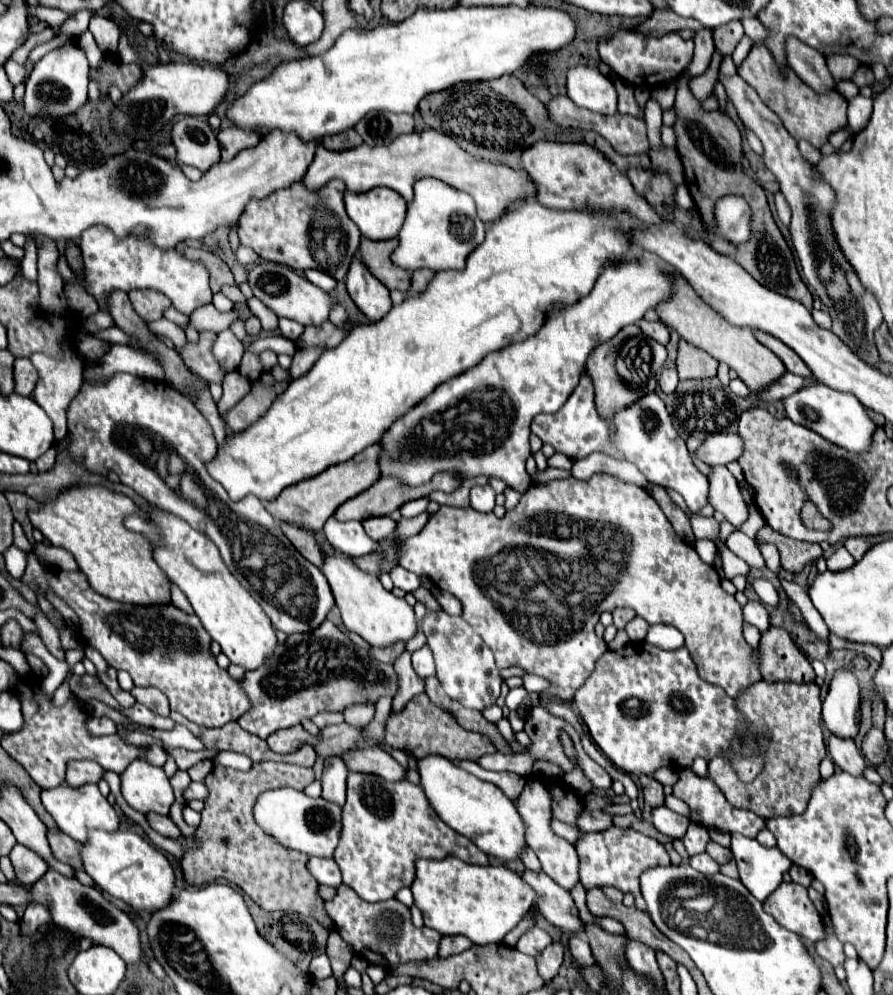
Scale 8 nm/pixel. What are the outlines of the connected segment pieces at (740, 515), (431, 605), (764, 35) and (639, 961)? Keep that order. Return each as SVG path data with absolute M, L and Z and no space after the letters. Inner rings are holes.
M713 466L709 482L709 504L739 530L741 524L749 518L749 510L737 480L725 466Z
M421 586L421 588L417 588L413 594L415 594L415 598L417 598L417 600L425 602L427 610L437 610L437 608L439 608L439 606L437 606L437 602L433 600L433 596L431 596L431 592L429 592L427 588L423 588L423 586Z
M743 18L741 24L743 24L743 28L745 28L745 34L747 34L755 44L765 44L767 38L771 36L769 30L761 24L759 18Z
M623 934L623 938L627 940L625 944L625 958L629 960L631 966L635 966L635 970L639 972L647 972L647 974L655 974L655 978L659 978L659 966L655 960L655 950L649 948L643 942L635 942L633 938L629 938L627 934Z

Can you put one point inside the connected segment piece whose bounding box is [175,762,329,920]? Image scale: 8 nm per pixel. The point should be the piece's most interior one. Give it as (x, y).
(229, 845)

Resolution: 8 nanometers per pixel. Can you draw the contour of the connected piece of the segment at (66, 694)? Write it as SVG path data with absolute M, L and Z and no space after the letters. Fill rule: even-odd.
M68 673L67 677L63 681L63 684L61 684L61 686L55 691L53 695L53 703L58 707L64 705L70 697L71 694L70 688L63 687L63 685L65 686L68 685L67 680L70 675L71 673Z

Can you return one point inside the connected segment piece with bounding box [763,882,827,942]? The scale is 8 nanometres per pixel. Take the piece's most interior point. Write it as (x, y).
(790, 905)

